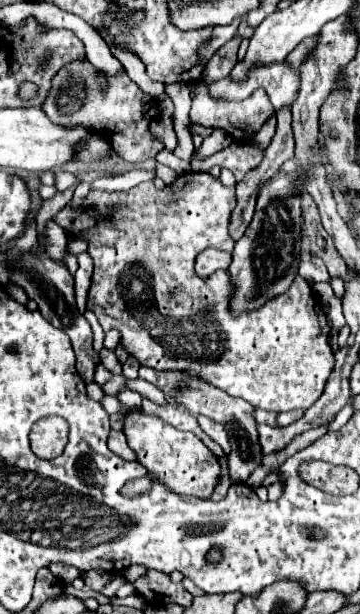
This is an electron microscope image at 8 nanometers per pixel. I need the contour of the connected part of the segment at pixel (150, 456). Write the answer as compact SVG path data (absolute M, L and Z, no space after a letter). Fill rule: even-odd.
M141 409L129 411L125 415L123 433L127 437L129 447L137 453L137 461L149 469L145 477L127 482L122 489L123 495L134 497L147 492L150 489L150 478L155 476L165 485L169 485L169 489L181 495L203 495L203 499L209 499L209 495L219 483L221 465L219 459L193 433L179 431L157 415L147 415Z

